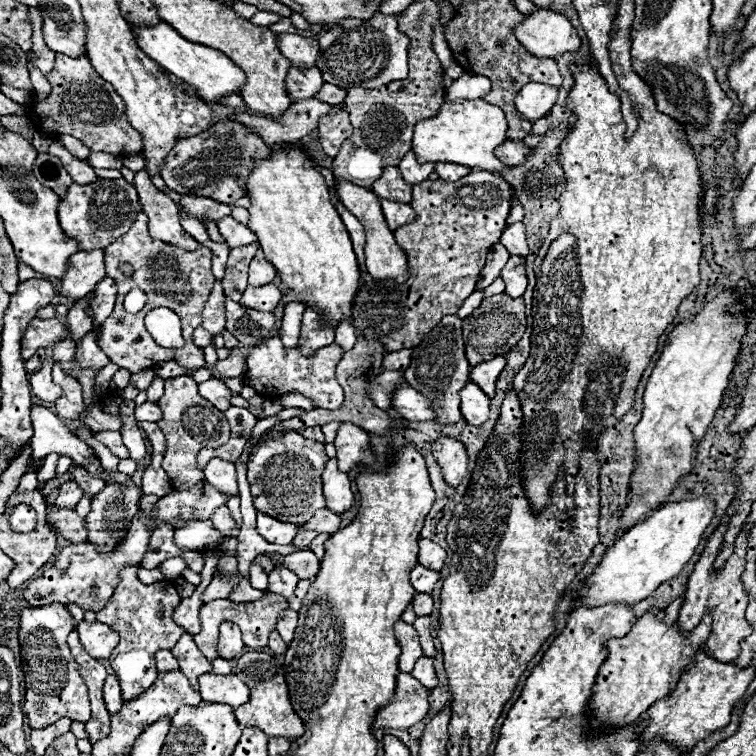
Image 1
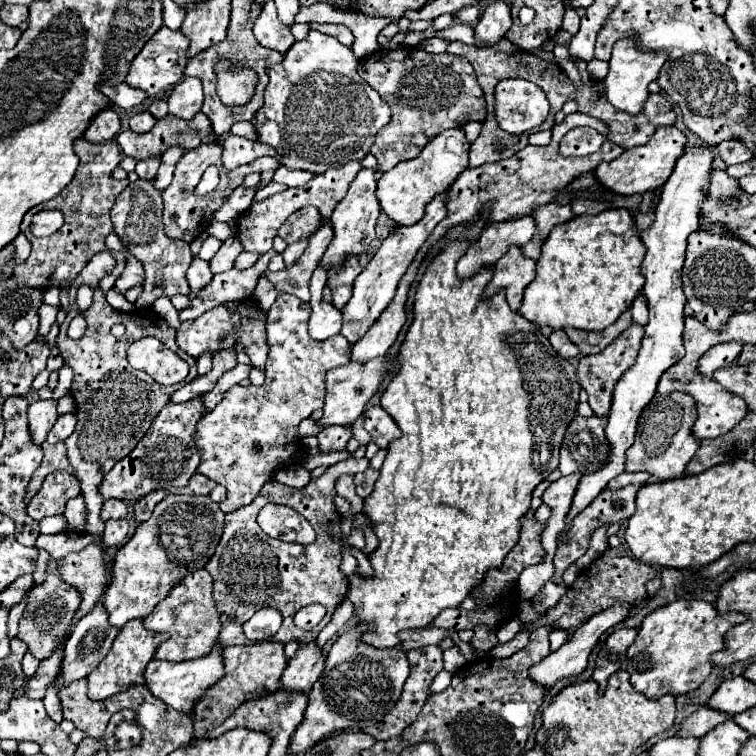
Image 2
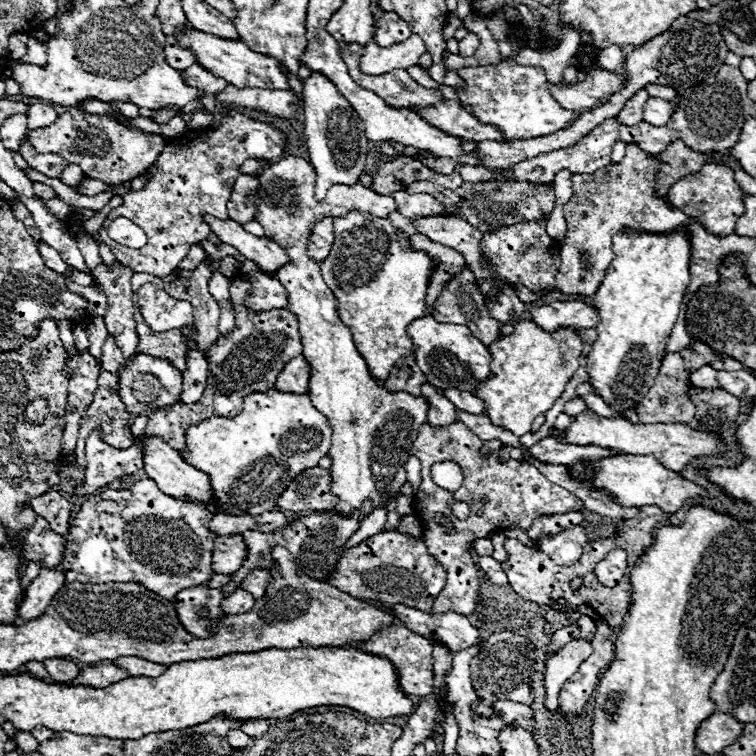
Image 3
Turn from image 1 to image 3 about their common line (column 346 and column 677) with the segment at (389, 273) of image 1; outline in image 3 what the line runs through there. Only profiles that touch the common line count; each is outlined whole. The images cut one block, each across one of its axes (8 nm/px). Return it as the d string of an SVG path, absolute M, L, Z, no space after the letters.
M706 164L698 174L692 174L680 182L676 182L668 190L668 204L672 208L682 210L686 216L694 218L700 226L704 226L714 236L728 236L736 228L736 220L744 212L744 192L740 192L734 172L722 164Z

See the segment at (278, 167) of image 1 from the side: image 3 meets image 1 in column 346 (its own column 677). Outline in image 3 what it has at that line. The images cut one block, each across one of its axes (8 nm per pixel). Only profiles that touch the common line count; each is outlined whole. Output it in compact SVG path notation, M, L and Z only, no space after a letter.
M676 230L668 236L620 232L612 238L612 252L614 258L606 268L604 280L592 300L592 306L598 310L600 324L596 326L598 338L586 356L586 368L590 374L590 384L594 386L594 394L598 394L614 412L618 412L636 408L636 404L644 398L648 388L652 388L658 368L662 366L666 340L678 320L680 302L686 294L686 286L690 280L690 242L684 230Z

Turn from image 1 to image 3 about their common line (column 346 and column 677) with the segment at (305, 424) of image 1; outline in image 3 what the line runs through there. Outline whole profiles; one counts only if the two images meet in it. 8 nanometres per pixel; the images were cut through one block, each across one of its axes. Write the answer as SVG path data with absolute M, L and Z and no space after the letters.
M668 352L664 356L664 362L660 366L660 372L656 376L654 386L650 388L650 392L644 396L644 400L636 406L638 418L642 424L672 424L672 422L680 422L680 424L690 424L696 416L696 408L690 402L690 398L686 396L686 386L688 386L688 372L686 372L686 364L680 356L680 352Z

